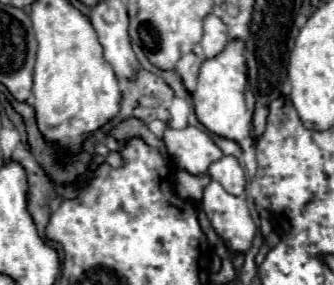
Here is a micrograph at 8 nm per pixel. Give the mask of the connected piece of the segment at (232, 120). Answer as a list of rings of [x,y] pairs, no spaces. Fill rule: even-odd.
[[[230,40],[224,52],[220,52],[210,60],[204,60],[192,100],[196,108],[196,118],[212,134],[234,142],[240,142],[242,138],[252,134],[252,114],[254,114],[256,98],[249,87],[247,72],[242,40]]]

